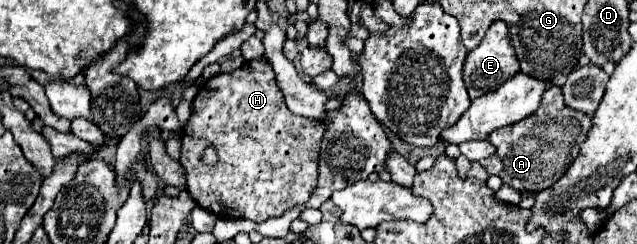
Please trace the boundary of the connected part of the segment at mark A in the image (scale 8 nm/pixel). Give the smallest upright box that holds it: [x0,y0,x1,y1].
[483,86,593,192]

